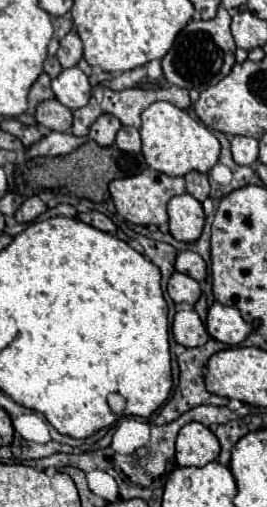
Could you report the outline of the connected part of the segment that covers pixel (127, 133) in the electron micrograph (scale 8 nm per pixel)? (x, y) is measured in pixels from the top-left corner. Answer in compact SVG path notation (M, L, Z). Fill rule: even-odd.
M122 127L116 135L116 147L128 153L140 153L140 131L136 127Z

